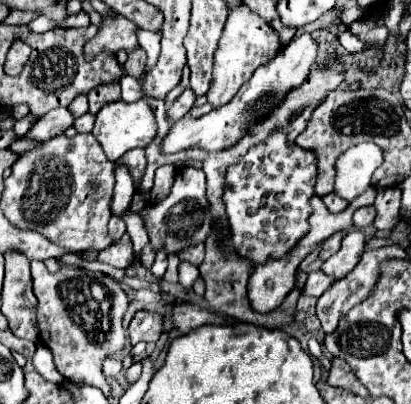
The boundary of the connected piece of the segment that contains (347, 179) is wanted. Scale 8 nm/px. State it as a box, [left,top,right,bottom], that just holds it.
[334,142,384,202]

